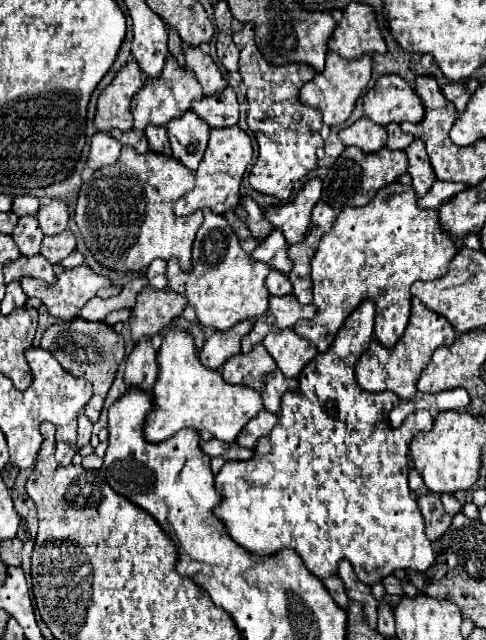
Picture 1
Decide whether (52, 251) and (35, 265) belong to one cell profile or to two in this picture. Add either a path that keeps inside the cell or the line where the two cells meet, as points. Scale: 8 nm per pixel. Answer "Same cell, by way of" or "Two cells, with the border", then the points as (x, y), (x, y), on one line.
Two cells, with the border (40, 253), (53, 267), (57, 269)

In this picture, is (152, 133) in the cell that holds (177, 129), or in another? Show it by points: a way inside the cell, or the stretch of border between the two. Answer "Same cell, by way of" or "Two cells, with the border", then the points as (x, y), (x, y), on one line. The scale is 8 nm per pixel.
Two cells, with the border (166, 127), (168, 133), (168, 140), (171, 148), (171, 156)

